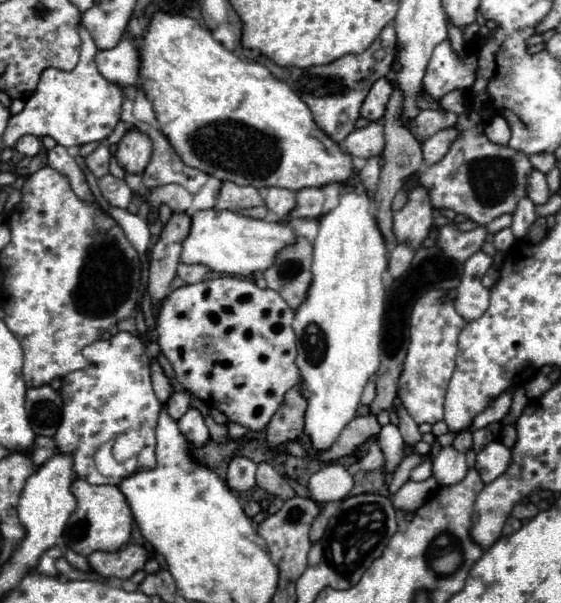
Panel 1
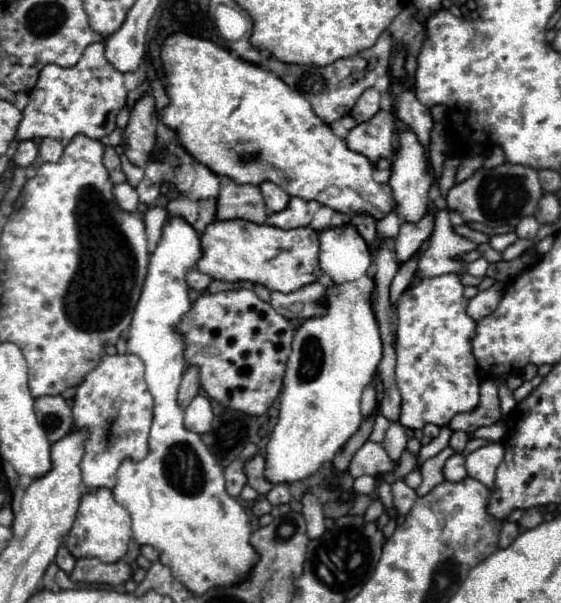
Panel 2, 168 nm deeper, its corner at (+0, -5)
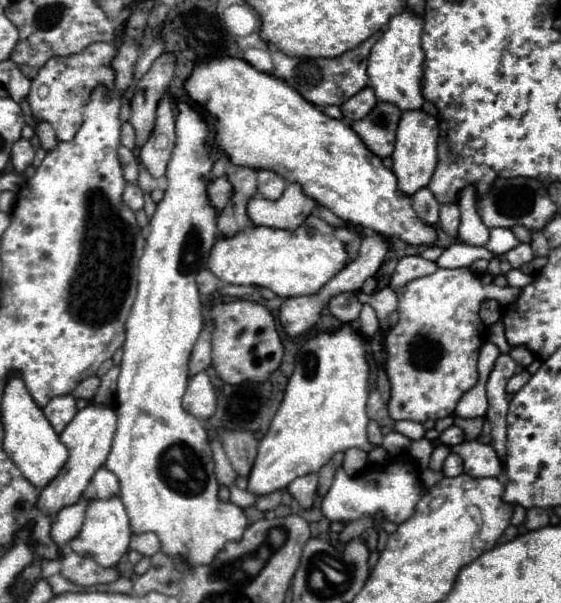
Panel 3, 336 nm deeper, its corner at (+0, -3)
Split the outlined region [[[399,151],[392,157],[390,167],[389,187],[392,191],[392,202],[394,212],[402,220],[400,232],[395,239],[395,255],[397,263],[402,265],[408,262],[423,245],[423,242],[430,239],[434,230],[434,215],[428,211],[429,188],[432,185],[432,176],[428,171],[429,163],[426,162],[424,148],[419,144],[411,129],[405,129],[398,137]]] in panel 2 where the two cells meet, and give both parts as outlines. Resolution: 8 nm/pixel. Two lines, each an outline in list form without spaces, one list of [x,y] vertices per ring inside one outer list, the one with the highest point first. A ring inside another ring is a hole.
[[[405,129],[398,137],[399,151],[392,157],[392,166],[390,167],[389,187],[392,191],[392,202],[394,203],[394,212],[399,215],[402,223],[415,224],[423,219],[428,212],[429,188],[432,185],[432,176],[428,171],[429,163],[426,162],[424,148],[419,144],[415,134],[411,129]]]
[[[430,211],[419,222],[402,223],[400,232],[395,239],[395,255],[397,263],[402,265],[408,262],[423,245],[430,239],[434,230],[434,215]]]

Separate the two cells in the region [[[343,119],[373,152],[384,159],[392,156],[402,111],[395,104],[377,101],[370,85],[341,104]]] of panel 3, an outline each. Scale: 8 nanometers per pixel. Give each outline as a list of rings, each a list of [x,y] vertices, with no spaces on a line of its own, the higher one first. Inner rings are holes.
[[[368,85],[341,104],[340,107],[341,112],[343,112],[343,119],[347,122],[362,120],[363,117],[371,112],[371,109],[373,109],[376,104],[377,100],[374,90]]]
[[[377,101],[367,116],[349,125],[373,154],[384,159],[393,154],[401,116],[402,111],[395,104]]]

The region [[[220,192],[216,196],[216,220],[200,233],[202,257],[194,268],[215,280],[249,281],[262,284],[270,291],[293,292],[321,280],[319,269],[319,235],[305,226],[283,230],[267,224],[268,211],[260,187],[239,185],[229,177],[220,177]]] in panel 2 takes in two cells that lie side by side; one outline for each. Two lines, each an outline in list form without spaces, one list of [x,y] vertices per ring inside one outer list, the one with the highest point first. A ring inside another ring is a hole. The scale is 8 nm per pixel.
[[[220,177],[220,192],[216,196],[216,219],[234,221],[240,219],[266,224],[268,211],[260,187],[239,185],[229,177]]]
[[[216,219],[200,233],[200,243],[202,257],[194,268],[215,280],[230,283],[249,281],[254,285],[262,284],[270,291],[289,293],[323,278],[318,264],[319,235],[310,226],[283,230],[267,223]]]

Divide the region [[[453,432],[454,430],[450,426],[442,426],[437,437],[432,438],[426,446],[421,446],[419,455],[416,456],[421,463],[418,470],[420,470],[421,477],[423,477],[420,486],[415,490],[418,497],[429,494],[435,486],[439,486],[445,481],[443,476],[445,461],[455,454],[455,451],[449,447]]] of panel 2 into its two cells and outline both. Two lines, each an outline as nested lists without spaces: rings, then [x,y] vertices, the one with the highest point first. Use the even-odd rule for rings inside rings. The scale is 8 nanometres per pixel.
[[[448,425],[440,427],[440,434],[437,437],[432,438],[431,442],[426,444],[426,446],[421,446],[419,455],[416,456],[416,458],[419,459],[419,462],[423,463],[425,460],[428,460],[428,458],[439,454],[441,450],[447,449],[453,432],[454,430]]]
[[[447,447],[447,449],[441,450],[436,456],[428,458],[428,460],[421,463],[418,470],[420,470],[423,481],[417,490],[415,490],[418,497],[429,494],[435,486],[439,486],[439,484],[445,481],[443,467],[445,466],[445,461],[448,460],[450,456],[453,456],[453,454],[455,454],[455,451],[451,447]]]

